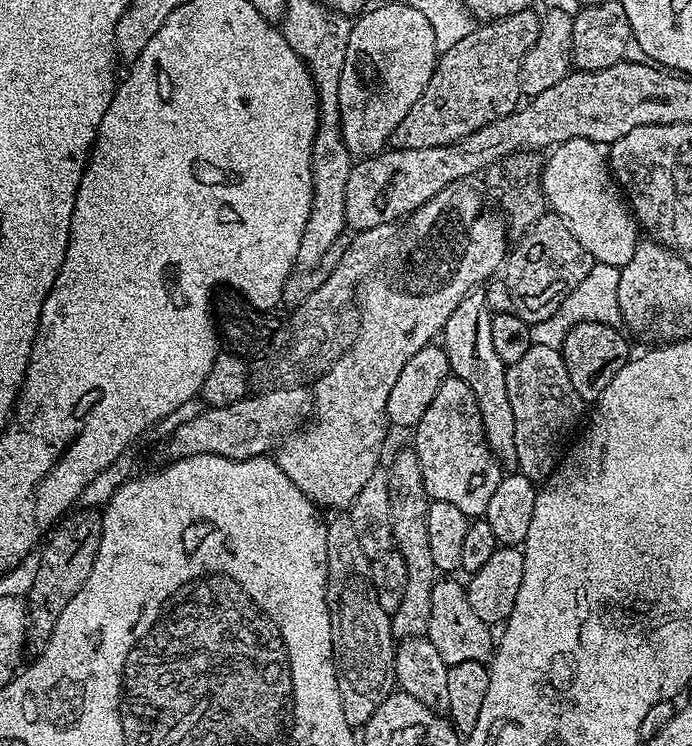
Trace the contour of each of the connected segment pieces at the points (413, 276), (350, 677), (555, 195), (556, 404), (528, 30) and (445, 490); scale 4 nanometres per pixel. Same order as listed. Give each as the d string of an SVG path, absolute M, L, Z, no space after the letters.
M461 182L446 186L446 190L438 190L430 202L407 217L394 255L360 283L360 335L344 351L342 358L334 362L332 369L315 381L314 395L310 400L314 409L312 424L311 420L305 423L279 445L278 463L286 478L290 478L290 482L294 482L294 486L298 486L298 490L302 490L302 494L310 497L312 503L321 509L351 509L354 498L362 494L362 486L377 475L379 468L376 467L380 464L384 439L390 429L386 402L390 400L394 382L398 382L398 374L402 374L406 362L410 362L418 350L433 343L443 333L450 314L454 314L458 302L462 302L466 293L493 279L501 271L510 251L505 221L496 212L497 217L490 209L484 208L479 190L470 185Z
M340 514L337 520L327 521L326 554L328 555L328 609L332 627L332 657L336 663L338 690L342 698L342 710L346 713L346 722L353 730L368 723L368 719L382 706L382 702L397 687L396 683L396 644L392 635L392 618L389 612L382 610L372 577L372 560L364 543L358 538L351 519Z
M570 139L553 147L543 163L541 185L547 205L563 217L595 263L620 269L630 262L640 241L639 227L599 145L588 139Z
M533 344L519 362L507 365L507 369L506 394L510 394L510 407L514 409L515 467L519 475L543 482L565 455L568 435L575 430L586 404L570 382L561 349Z
M527 7L499 20L481 23L466 38L443 49L430 82L426 82L426 90L422 90L422 98L398 122L391 143L397 148L446 146L516 111L522 100L518 82L522 58L538 42L541 13L532 11Z
M451 374L444 377L438 386L434 398L430 398L430 406L426 406L426 414L416 423L416 448L414 454L420 463L424 488L432 500L450 502L450 506L458 506L462 514L469 518L483 517L486 506L490 506L490 497L498 490L498 482L502 475L501 461L492 454L490 446L484 440L484 423L482 414L478 414L478 398L474 398L474 390L462 378Z

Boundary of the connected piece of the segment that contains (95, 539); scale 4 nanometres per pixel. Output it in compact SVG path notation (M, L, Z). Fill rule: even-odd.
M96 510L84 511L88 512L78 513L76 520L65 519L59 525L60 532L53 531L43 545L44 553L38 559L36 577L26 597L26 648L29 653L32 651L32 654L38 654L47 646L50 634L54 634L54 626L58 626L62 610L66 610L66 602L70 602L70 598L74 598L74 594L78 594L78 590L86 586L86 578L90 578L90 570L94 570L94 558L98 554L98 544L102 538L101 513Z

